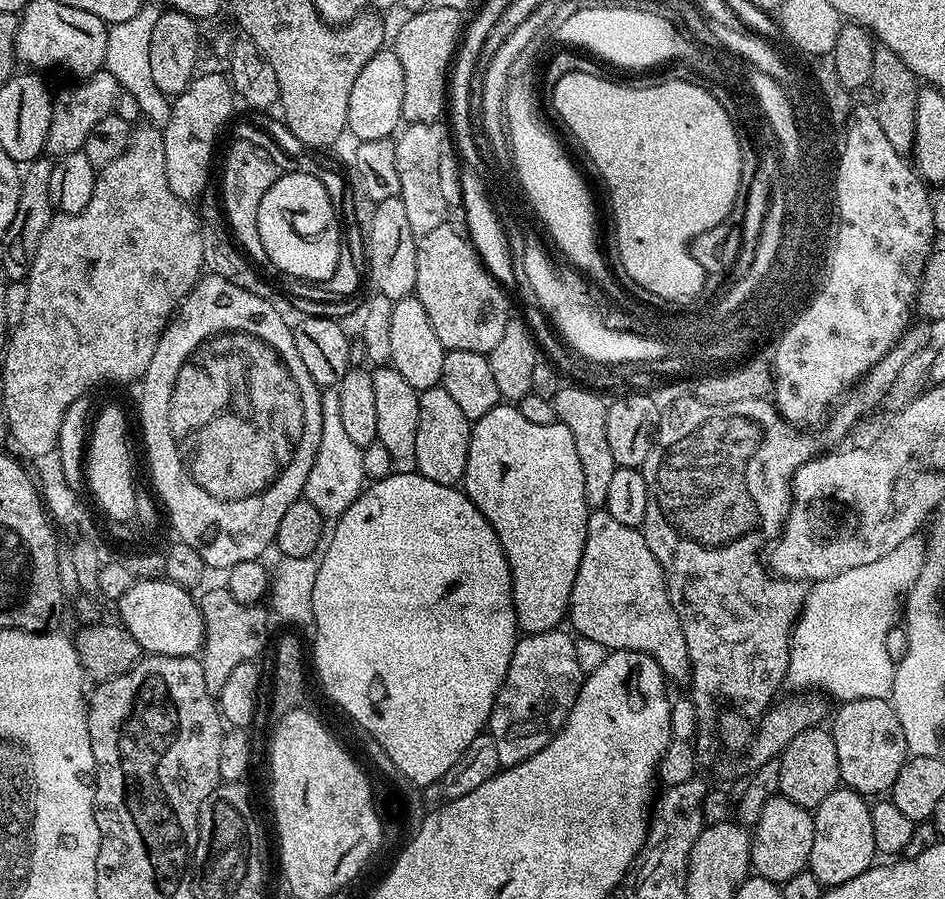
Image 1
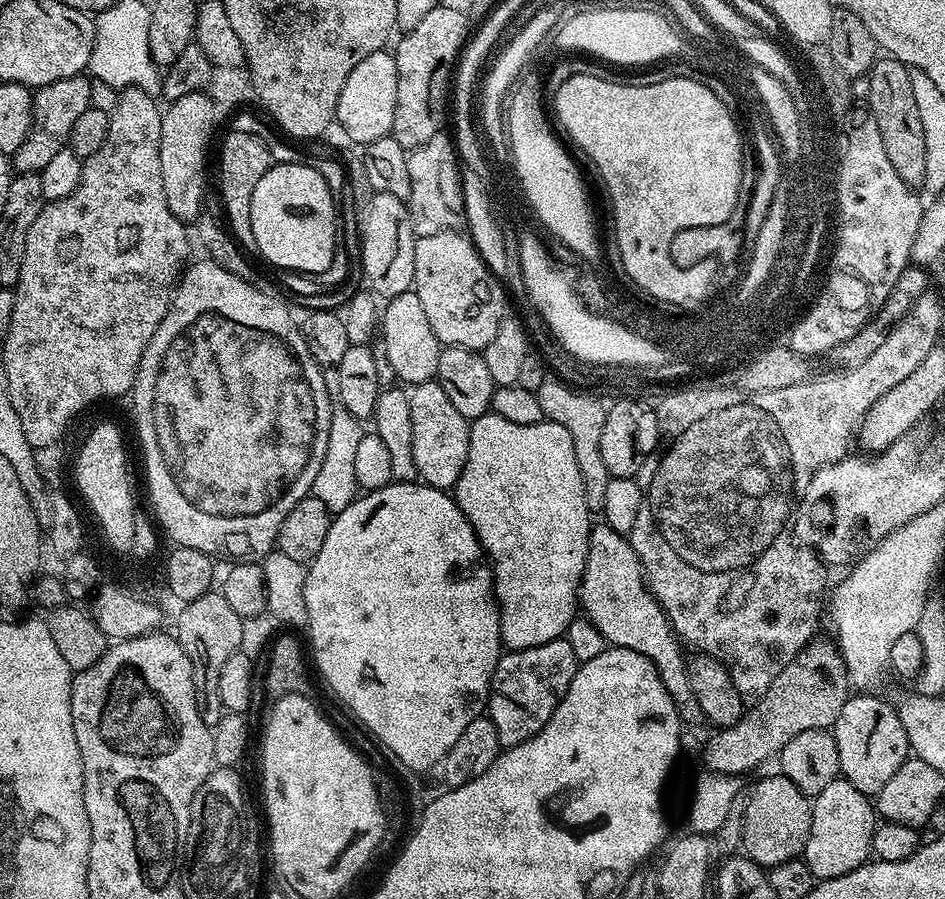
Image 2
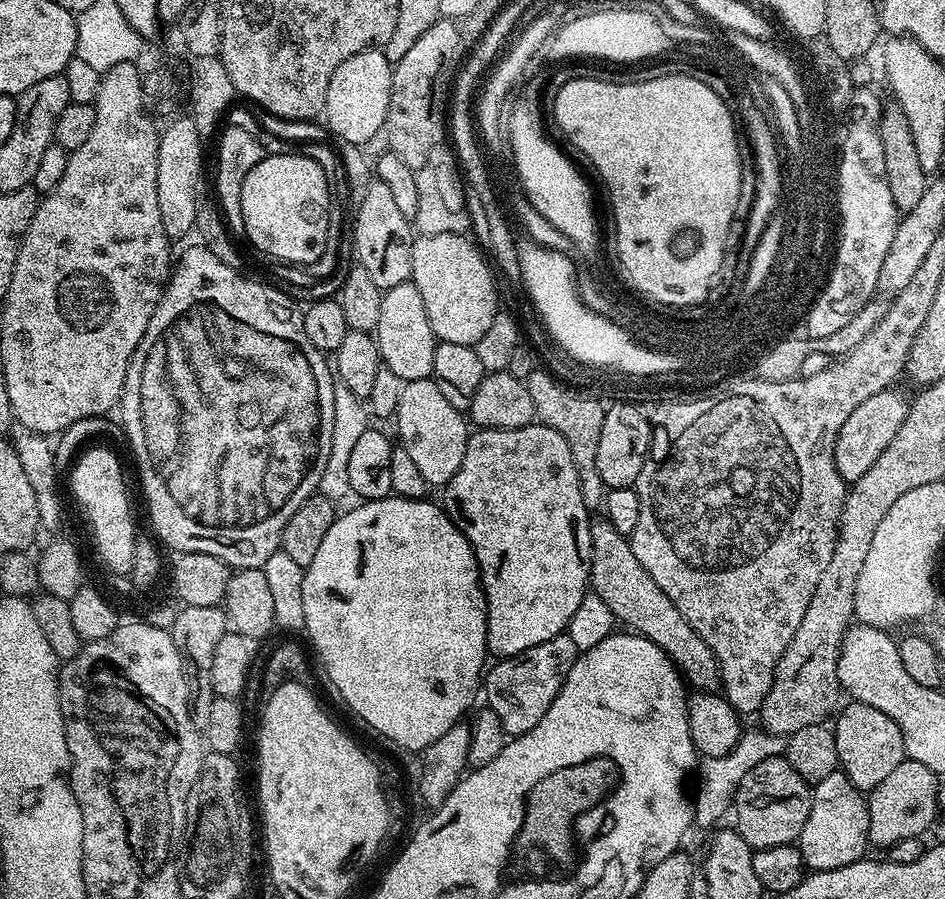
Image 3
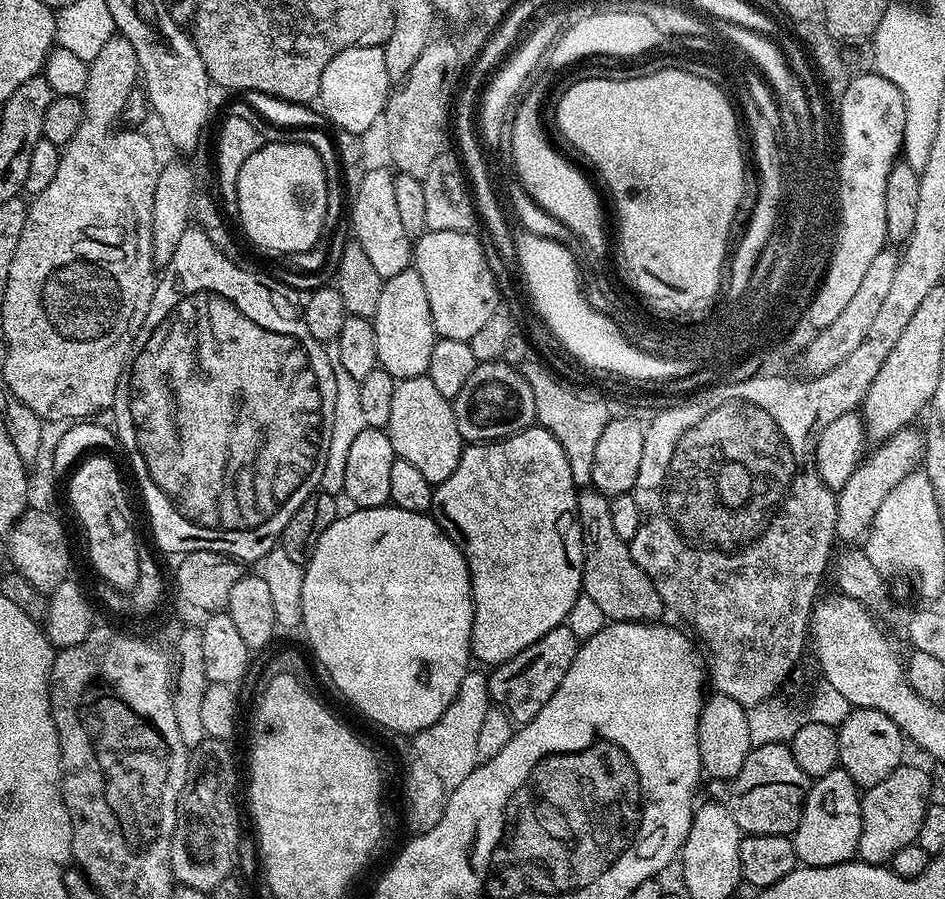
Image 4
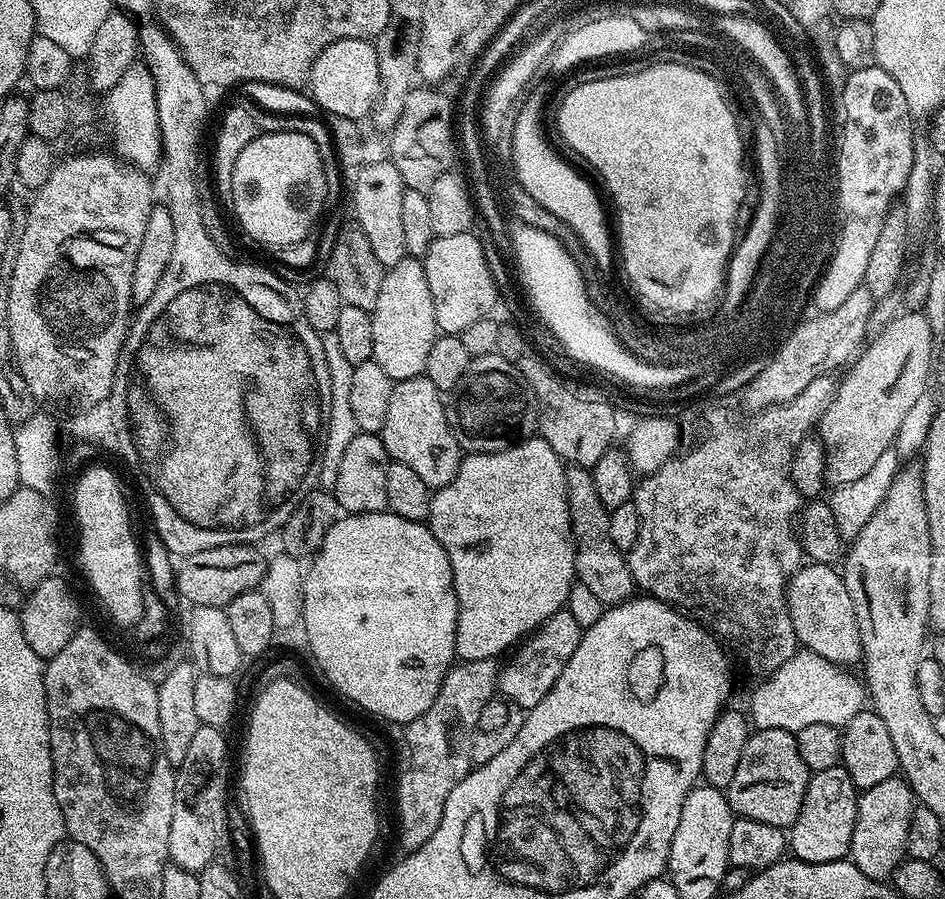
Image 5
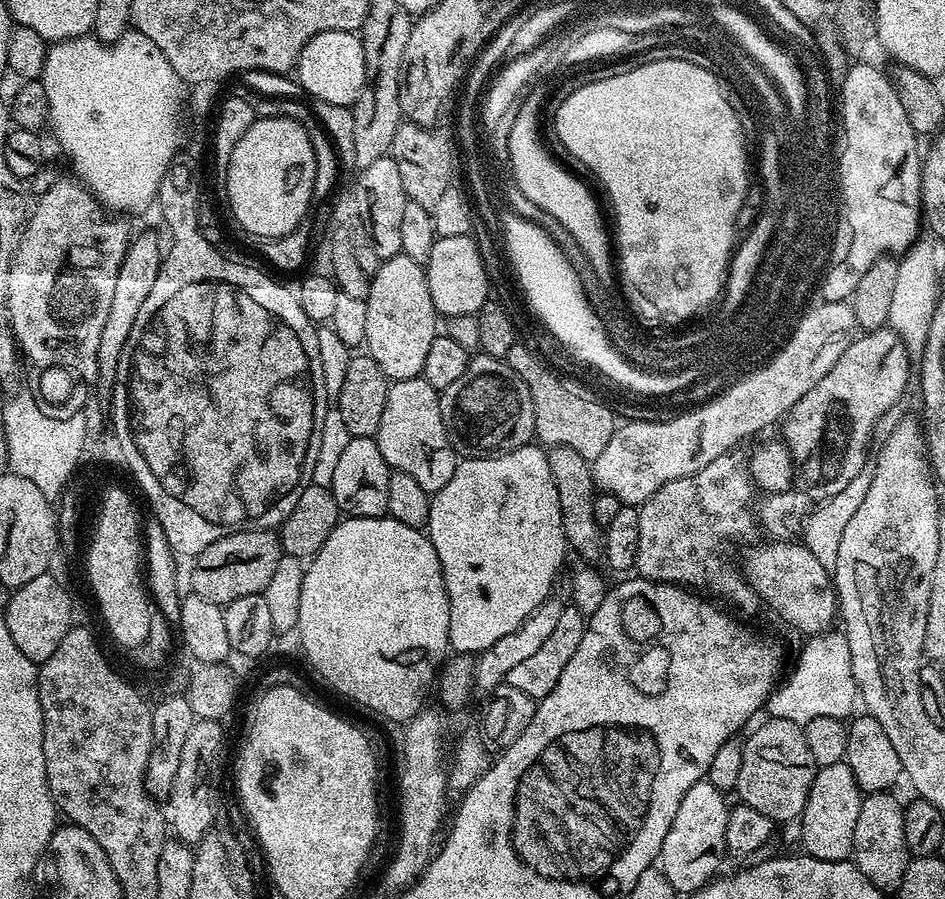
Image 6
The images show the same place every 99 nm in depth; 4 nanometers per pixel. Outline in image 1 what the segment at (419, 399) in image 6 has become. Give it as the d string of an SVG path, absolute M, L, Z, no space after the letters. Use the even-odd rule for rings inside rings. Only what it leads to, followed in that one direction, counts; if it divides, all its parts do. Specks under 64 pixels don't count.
M439 386L420 393L418 410L418 442L416 443L416 471L430 478L430 482L459 485L464 479L466 458L470 450L473 421L462 414L454 398Z

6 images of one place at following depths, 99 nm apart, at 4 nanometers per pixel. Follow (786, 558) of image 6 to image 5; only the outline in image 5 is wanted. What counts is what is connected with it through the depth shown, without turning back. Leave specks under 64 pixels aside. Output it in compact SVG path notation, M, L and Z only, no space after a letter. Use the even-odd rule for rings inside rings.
M808 562L792 575L788 581L788 613L794 622L797 641L805 649L841 666L861 663L864 647L858 630L858 618L854 614L854 602L850 599L850 590L846 590L843 575L833 565Z

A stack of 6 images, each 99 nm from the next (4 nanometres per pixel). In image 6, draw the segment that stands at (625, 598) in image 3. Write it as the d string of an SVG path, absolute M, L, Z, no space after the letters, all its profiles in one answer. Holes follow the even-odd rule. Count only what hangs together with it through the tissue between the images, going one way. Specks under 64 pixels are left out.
M566 446L549 447L547 454L554 482L558 486L558 502L562 510L562 526L568 539L568 547L584 559L581 561L596 562L596 559L599 561L604 550L604 534L602 525L594 518L594 502L598 489L592 478L591 463L582 458L578 450L570 450Z

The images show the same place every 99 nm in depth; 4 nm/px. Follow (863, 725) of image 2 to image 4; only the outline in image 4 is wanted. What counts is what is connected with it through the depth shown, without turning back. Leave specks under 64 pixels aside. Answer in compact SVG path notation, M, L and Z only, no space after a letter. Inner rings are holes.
M852 708L848 717L838 725L839 767L850 774L857 788L873 788L882 782L882 778L890 778L890 774L894 774L894 770L900 767L905 759L904 744L904 733L889 716L869 708Z

